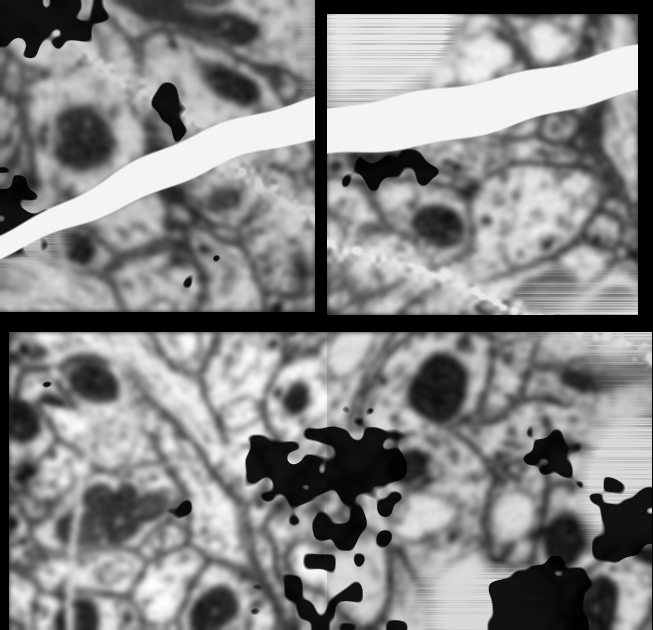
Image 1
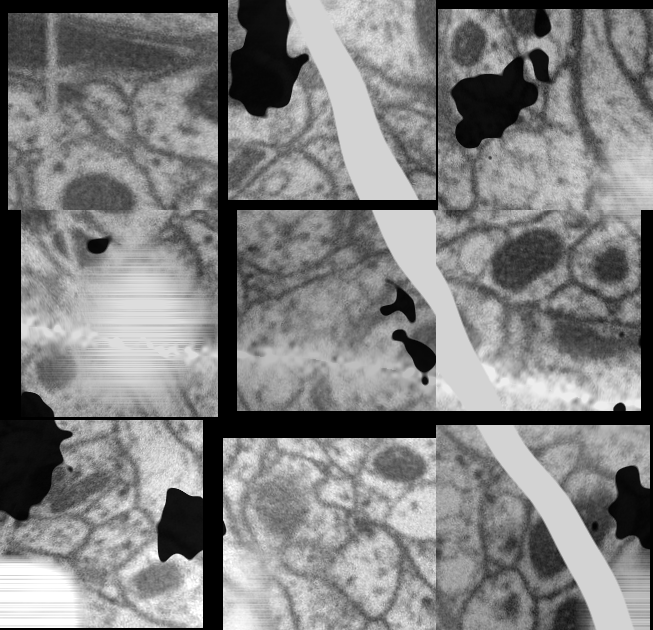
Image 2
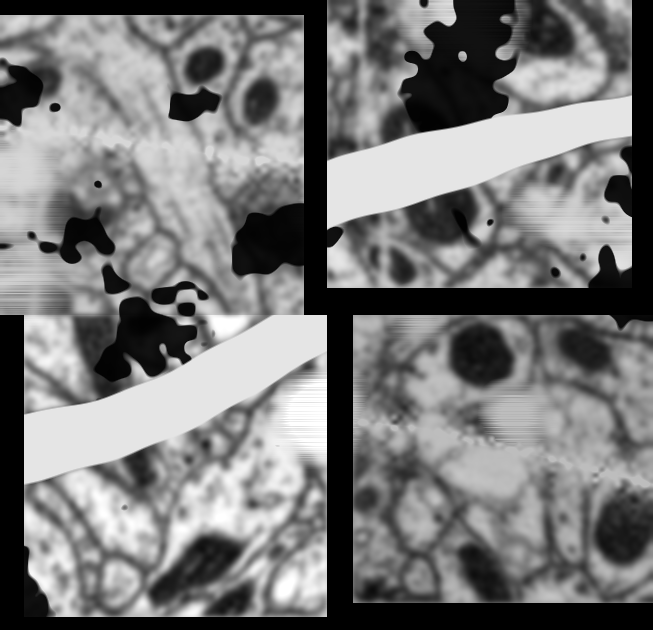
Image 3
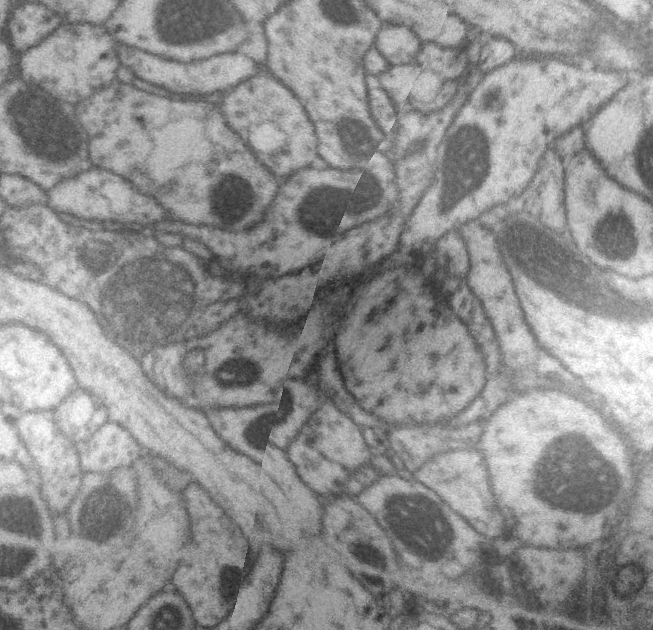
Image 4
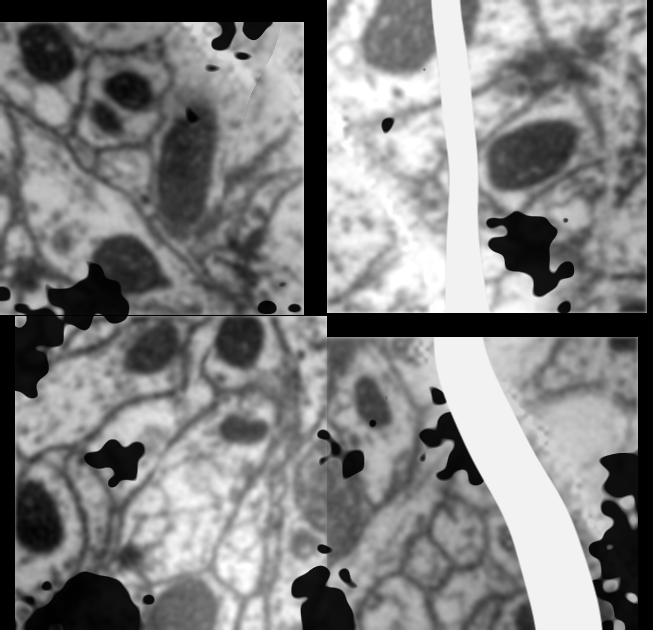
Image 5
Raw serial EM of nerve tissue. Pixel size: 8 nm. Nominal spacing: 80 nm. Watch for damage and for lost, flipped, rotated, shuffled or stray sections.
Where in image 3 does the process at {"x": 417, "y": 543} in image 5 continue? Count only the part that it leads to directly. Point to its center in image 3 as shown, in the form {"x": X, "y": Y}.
{"x": 148, "y": 266}

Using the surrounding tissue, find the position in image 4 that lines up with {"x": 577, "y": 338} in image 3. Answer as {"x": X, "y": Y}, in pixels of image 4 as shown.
{"x": 359, "y": 135}

